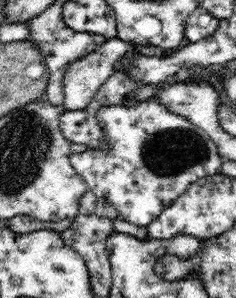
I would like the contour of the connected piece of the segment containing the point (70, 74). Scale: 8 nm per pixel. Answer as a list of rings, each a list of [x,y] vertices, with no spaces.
[[[119,37],[103,39],[103,42],[94,50],[69,62],[62,76],[62,89],[64,90],[64,102],[62,104],[65,110],[83,110],[97,94],[99,87],[114,74],[116,62],[122,56],[132,54],[134,46],[133,43],[125,42]]]

